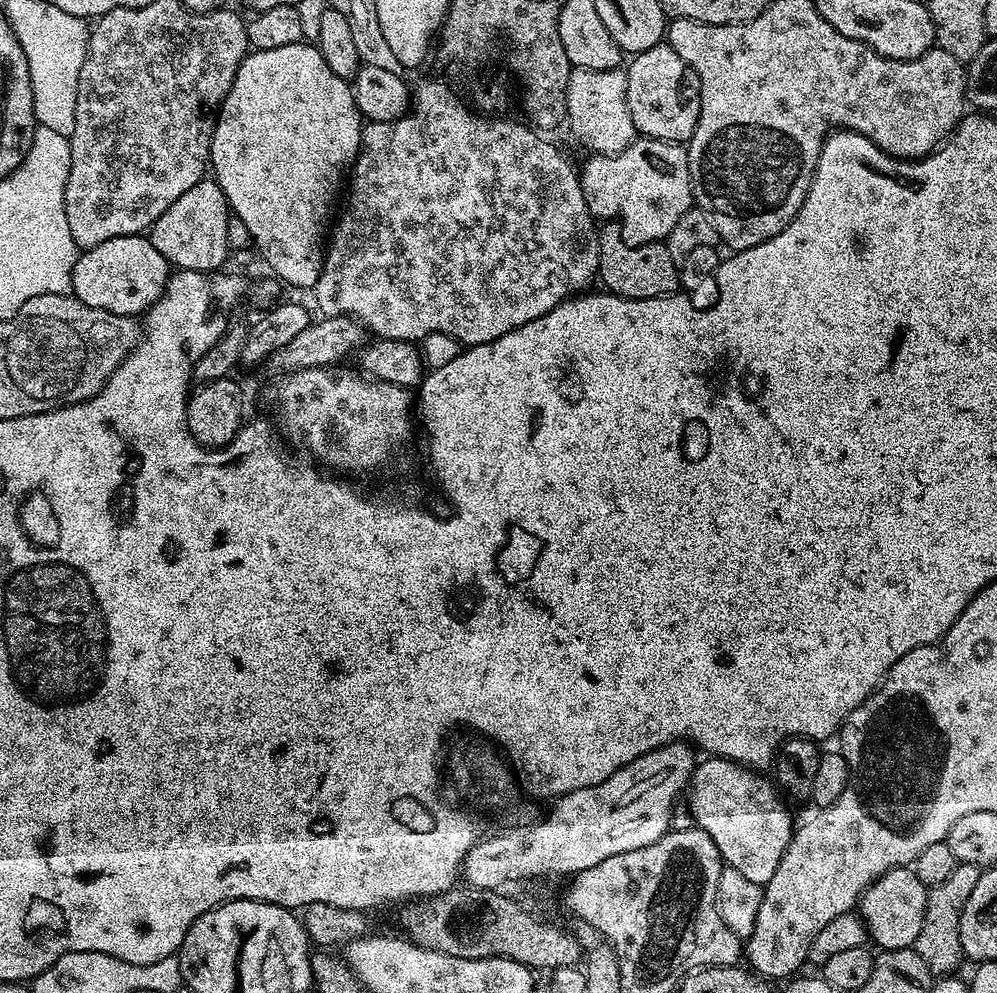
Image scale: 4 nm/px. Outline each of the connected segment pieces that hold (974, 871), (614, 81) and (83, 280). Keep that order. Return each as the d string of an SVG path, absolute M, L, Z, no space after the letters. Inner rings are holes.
M957 864L954 874L950 874L946 882L928 889L926 914L914 947L922 962L926 962L926 966L937 977L947 977L955 973L960 960L965 959L960 941L960 912L966 906L970 894L974 894L974 886L978 886L981 871L976 864Z
M623 67L610 70L582 70L573 68L566 86L567 127L572 127L576 140L587 151L601 156L613 156L626 150L638 133L630 118L630 106L626 102L627 71Z
M147 235L110 238L110 242L85 248L77 255L72 271L71 295L86 302L86 306L136 318L139 317L139 312L140 315L147 313L152 304L164 295L169 275L168 260L162 258L158 250L154 250Z

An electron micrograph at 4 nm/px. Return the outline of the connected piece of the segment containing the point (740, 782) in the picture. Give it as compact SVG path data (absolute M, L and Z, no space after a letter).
M708 756L697 763L686 789L686 801L695 820L695 827L701 828L714 842L714 846L718 846L720 858L727 867L738 870L738 874L743 874L745 878L750 878L750 882L761 886L774 878L774 870L778 870L778 862L782 862L782 854L791 842L794 831L792 816L783 804L785 801L778 795L777 785L764 776L767 775L736 764L733 760Z

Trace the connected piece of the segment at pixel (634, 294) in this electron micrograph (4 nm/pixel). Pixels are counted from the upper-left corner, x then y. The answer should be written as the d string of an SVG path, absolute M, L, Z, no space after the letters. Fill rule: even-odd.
M608 222L599 229L600 271L598 280L614 296L627 300L645 300L659 296L671 296L681 287L678 265L670 258L667 243L630 246L624 240L624 233L615 223Z

